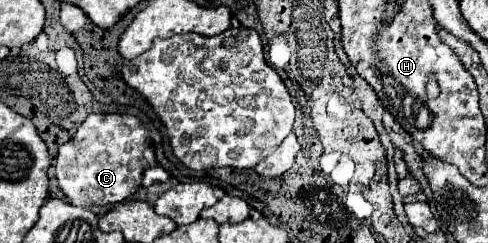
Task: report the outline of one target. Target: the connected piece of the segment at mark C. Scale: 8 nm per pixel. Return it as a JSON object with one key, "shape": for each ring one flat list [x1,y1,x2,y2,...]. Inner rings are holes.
{"shape":[[90,114,86,122,78,128,78,132,60,146,56,156,56,180,66,200,80,208,92,206,110,206,130,198,138,188,148,162,144,158,144,150,150,146,150,132,142,124,140,118,132,114]]}

